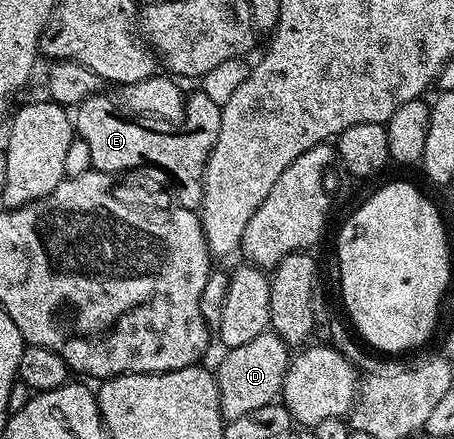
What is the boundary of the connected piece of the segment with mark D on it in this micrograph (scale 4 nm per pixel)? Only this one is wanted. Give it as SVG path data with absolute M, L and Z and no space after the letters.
M267 331L256 335L256 339L235 349L226 349L223 354L222 362L216 368L216 376L220 407L226 421L240 419L240 415L248 415L248 411L256 411L256 407L272 405L279 400L292 353L275 333Z

